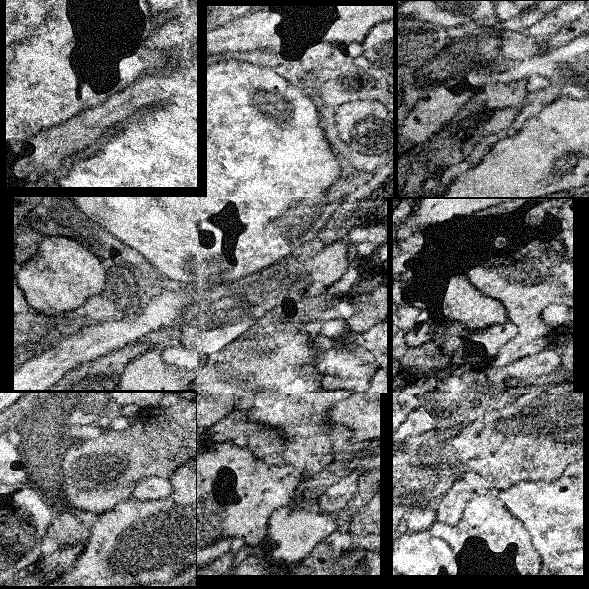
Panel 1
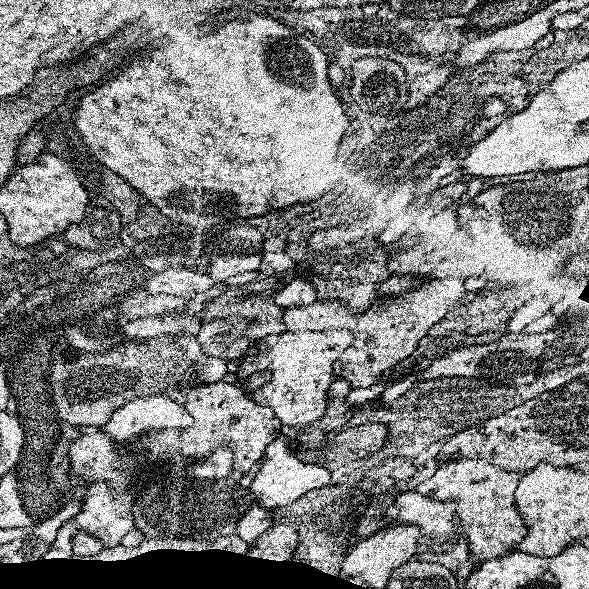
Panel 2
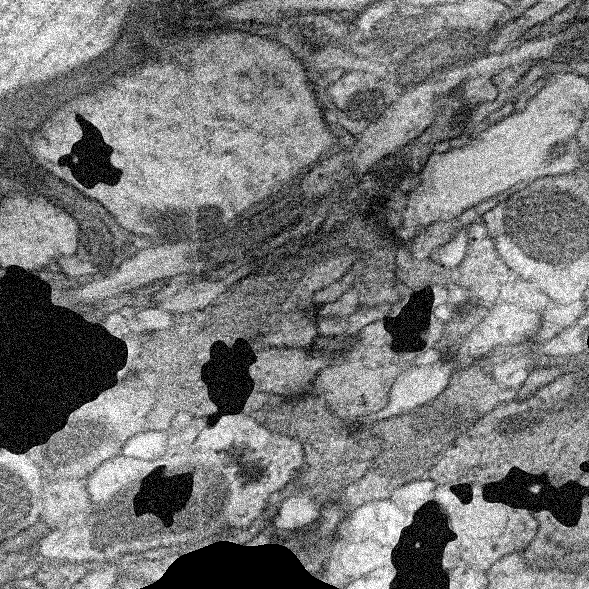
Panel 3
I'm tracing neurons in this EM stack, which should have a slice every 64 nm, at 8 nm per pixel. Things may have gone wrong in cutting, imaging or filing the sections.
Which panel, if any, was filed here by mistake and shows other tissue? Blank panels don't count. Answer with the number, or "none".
none

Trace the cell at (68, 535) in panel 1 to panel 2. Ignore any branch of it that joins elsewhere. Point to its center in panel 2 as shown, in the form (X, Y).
(5, 511)

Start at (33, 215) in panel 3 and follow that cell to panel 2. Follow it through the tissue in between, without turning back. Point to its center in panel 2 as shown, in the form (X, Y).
(43, 198)

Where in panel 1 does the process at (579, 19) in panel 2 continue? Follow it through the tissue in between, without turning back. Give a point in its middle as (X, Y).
(513, 46)

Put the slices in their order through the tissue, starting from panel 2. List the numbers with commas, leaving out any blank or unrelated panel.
2, 1, 3

